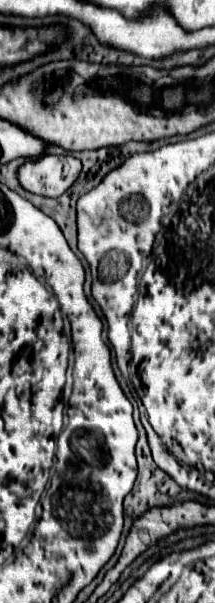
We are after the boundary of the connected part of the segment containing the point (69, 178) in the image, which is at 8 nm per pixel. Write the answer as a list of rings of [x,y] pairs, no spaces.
[[[46,154],[38,160],[26,162],[20,168],[18,178],[28,192],[58,198],[74,184],[80,170],[82,164],[74,156]]]

